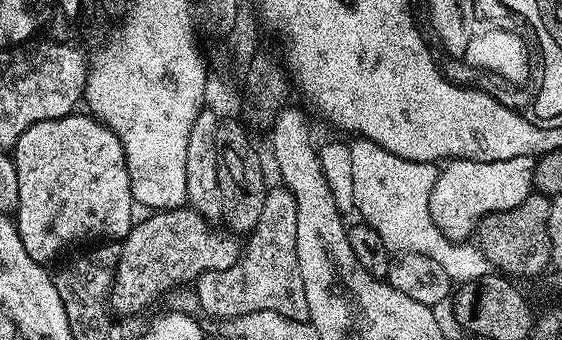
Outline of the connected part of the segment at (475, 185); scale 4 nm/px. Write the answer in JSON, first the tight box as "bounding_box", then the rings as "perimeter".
{"bounding_box":[432,157,535,242],"perimeter":[[[517,157],[499,161],[451,160],[441,166],[436,187],[432,187],[432,223],[448,239],[465,242],[488,215],[508,211],[530,196],[534,187],[535,158]]]}

